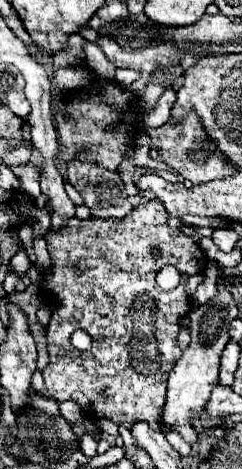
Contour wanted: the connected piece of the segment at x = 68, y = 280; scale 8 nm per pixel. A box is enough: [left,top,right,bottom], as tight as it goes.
[41,198,207,428]

